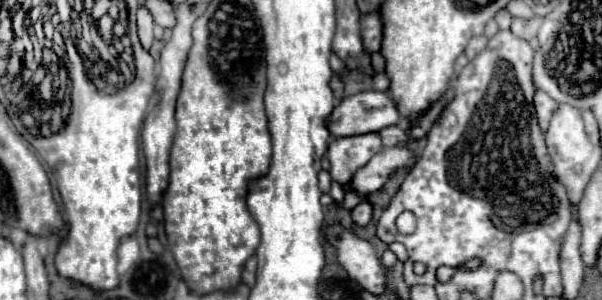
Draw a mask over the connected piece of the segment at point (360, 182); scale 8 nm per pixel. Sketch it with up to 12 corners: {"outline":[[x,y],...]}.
{"outline":[[388,147],[372,157],[352,181],[344,207],[382,189],[398,169],[412,169],[416,153]]}

